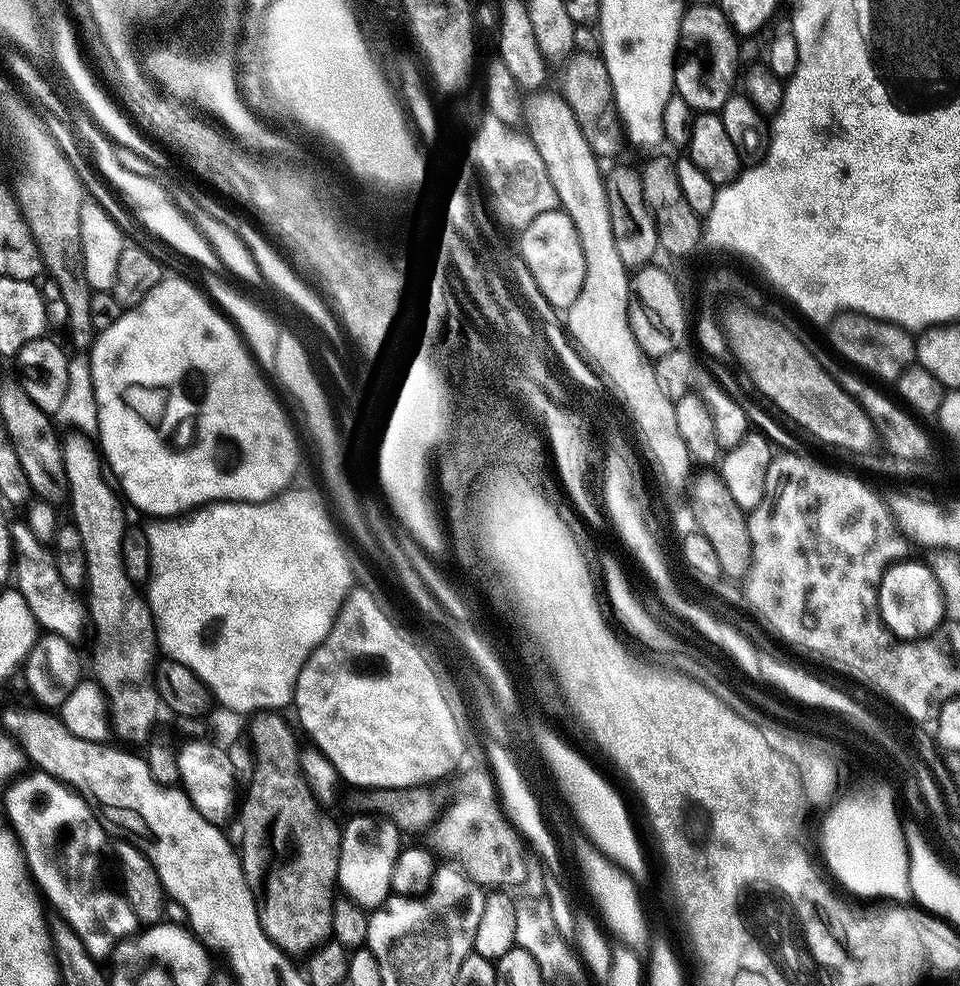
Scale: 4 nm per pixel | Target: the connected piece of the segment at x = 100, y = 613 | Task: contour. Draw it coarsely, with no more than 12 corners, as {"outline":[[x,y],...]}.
{"outline":[[97,445],[60,448],[86,558],[91,675],[115,735],[160,708],[156,623],[124,569],[121,501]]}

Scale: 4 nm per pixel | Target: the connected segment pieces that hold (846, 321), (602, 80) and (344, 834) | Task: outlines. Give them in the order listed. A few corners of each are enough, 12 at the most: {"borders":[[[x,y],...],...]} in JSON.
{"borders":[[[845,310],[828,340],[880,380],[916,358],[907,328]],[[596,54],[567,61],[562,95],[597,157],[625,133]],[[356,814],[343,825],[335,883],[363,910],[393,895],[402,833]]]}

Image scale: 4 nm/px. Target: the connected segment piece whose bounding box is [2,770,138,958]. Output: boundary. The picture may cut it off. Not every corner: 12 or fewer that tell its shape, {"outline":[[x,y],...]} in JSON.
{"outline":[[39,770],[2,797],[43,899],[93,958],[137,931],[105,825]]}

